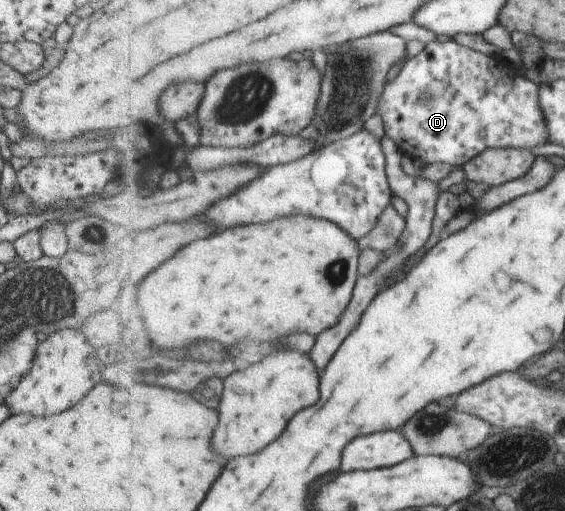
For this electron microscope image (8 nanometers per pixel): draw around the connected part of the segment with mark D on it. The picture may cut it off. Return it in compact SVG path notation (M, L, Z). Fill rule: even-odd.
M453 39L450 41L428 42L425 48L413 58L410 58L402 67L399 74L391 83L386 84L382 97L379 101L377 113L381 116L384 125L384 131L388 137L392 138L399 147L402 155L407 155L414 159L427 157L429 161L441 161L450 165L464 167L468 162L477 156L484 154L490 148L530 148L540 147L549 143L549 127L547 126L546 116L540 103L541 86L536 85L534 81L526 79L515 64L499 56L488 56L484 53L462 46Z

